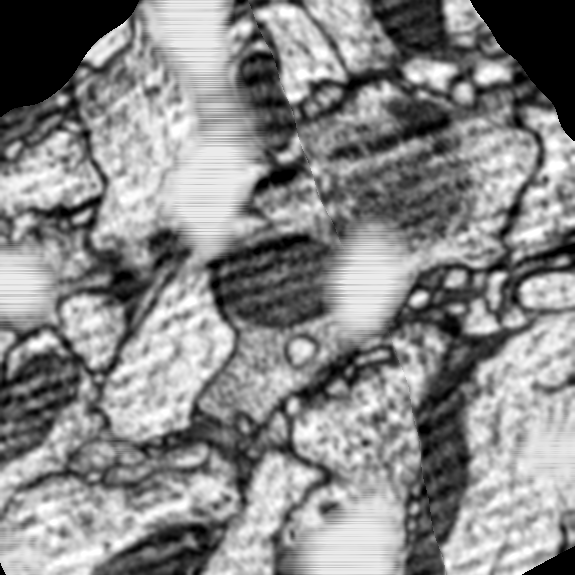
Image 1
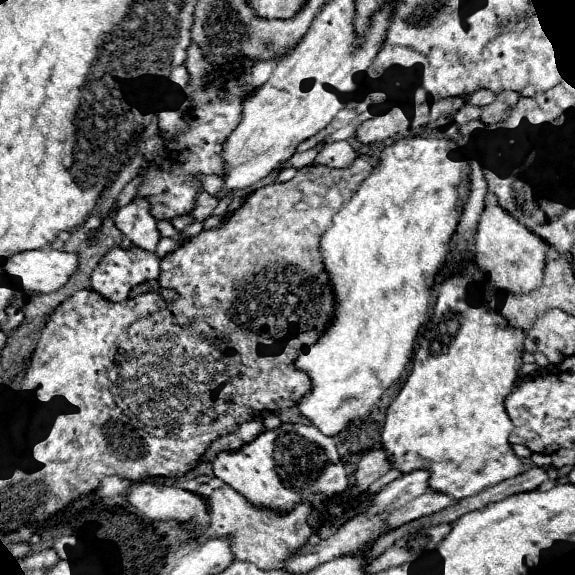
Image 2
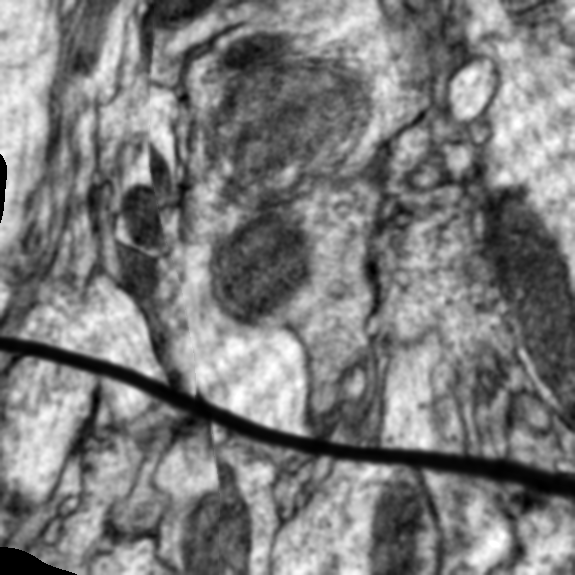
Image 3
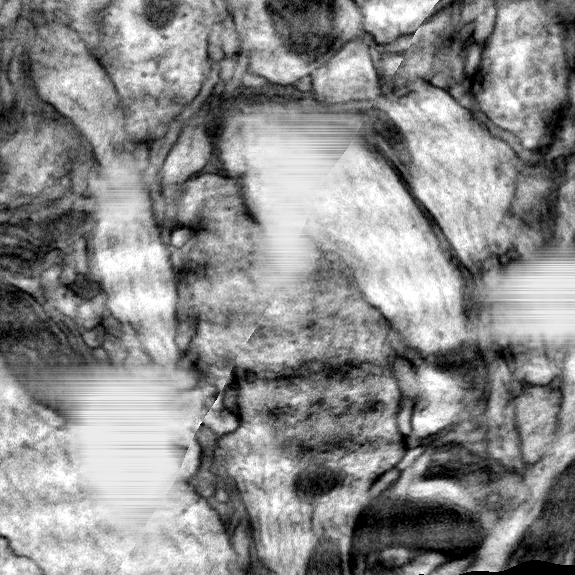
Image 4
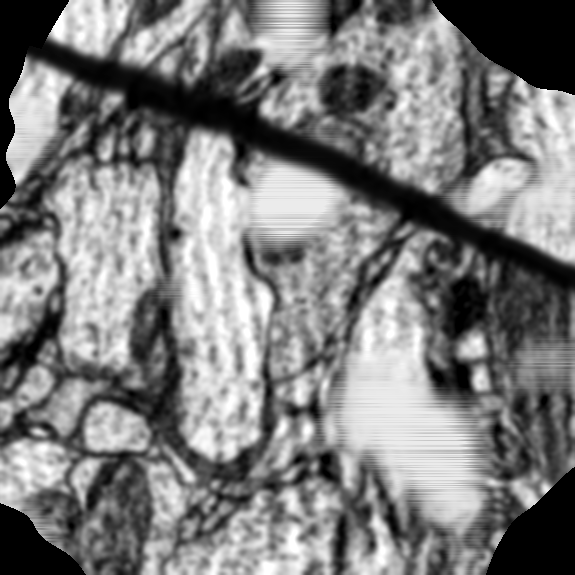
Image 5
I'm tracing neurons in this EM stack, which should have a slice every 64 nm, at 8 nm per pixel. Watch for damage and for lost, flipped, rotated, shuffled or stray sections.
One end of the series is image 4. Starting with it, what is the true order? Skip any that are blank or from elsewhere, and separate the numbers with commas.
4, 5, 2, 3, 1

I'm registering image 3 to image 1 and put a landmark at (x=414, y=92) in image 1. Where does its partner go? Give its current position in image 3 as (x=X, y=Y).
(x=213, y=47)

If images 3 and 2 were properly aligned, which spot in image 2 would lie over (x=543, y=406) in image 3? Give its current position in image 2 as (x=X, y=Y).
(x=203, y=15)

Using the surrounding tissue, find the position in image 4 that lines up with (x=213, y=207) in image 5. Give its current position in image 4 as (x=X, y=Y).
(x=408, y=282)

